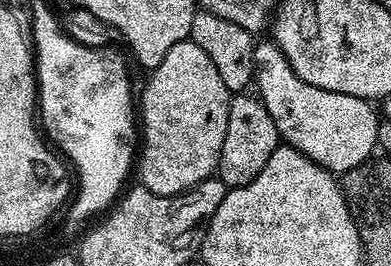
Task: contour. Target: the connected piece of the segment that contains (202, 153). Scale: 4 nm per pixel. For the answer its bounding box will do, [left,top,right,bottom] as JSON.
[141,39,233,197]

